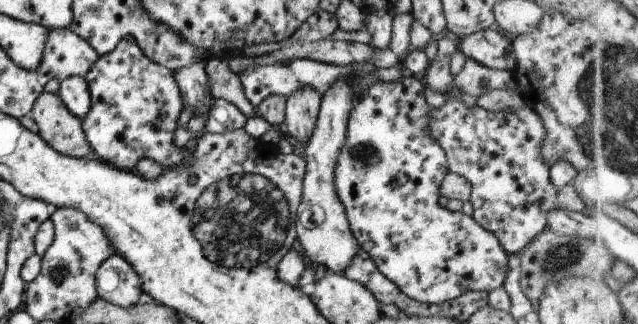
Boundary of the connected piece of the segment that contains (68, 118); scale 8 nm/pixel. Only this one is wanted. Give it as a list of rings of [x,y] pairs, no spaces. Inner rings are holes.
[[[42,91],[30,114],[38,125],[37,133],[55,151],[74,158],[93,156],[81,120],[66,108],[59,94]]]

